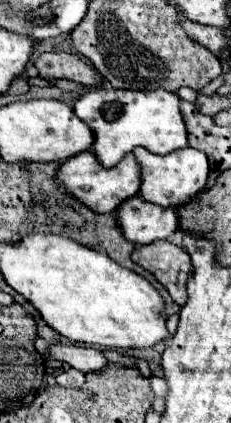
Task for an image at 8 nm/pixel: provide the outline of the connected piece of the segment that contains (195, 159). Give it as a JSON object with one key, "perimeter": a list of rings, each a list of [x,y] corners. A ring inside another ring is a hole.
{"perimeter":[[[142,146],[132,150],[142,166],[142,188],[140,196],[146,202],[156,202],[158,206],[182,206],[200,194],[208,178],[208,156],[196,148],[180,148],[170,154],[154,154]]]}

